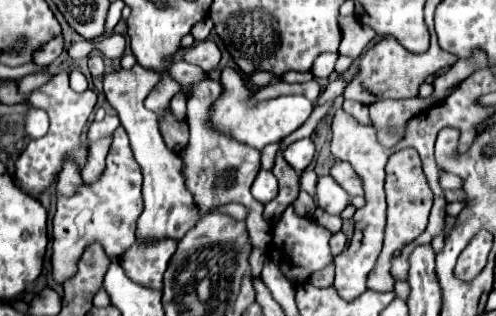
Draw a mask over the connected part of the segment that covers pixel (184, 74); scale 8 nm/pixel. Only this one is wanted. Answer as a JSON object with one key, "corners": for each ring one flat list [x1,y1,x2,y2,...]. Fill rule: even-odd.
{"corners":[[178,60,170,63,168,73,176,82,180,82,182,86,198,84,200,80,208,78,208,74,200,66,194,66,194,64,188,64,188,62,178,62]]}

